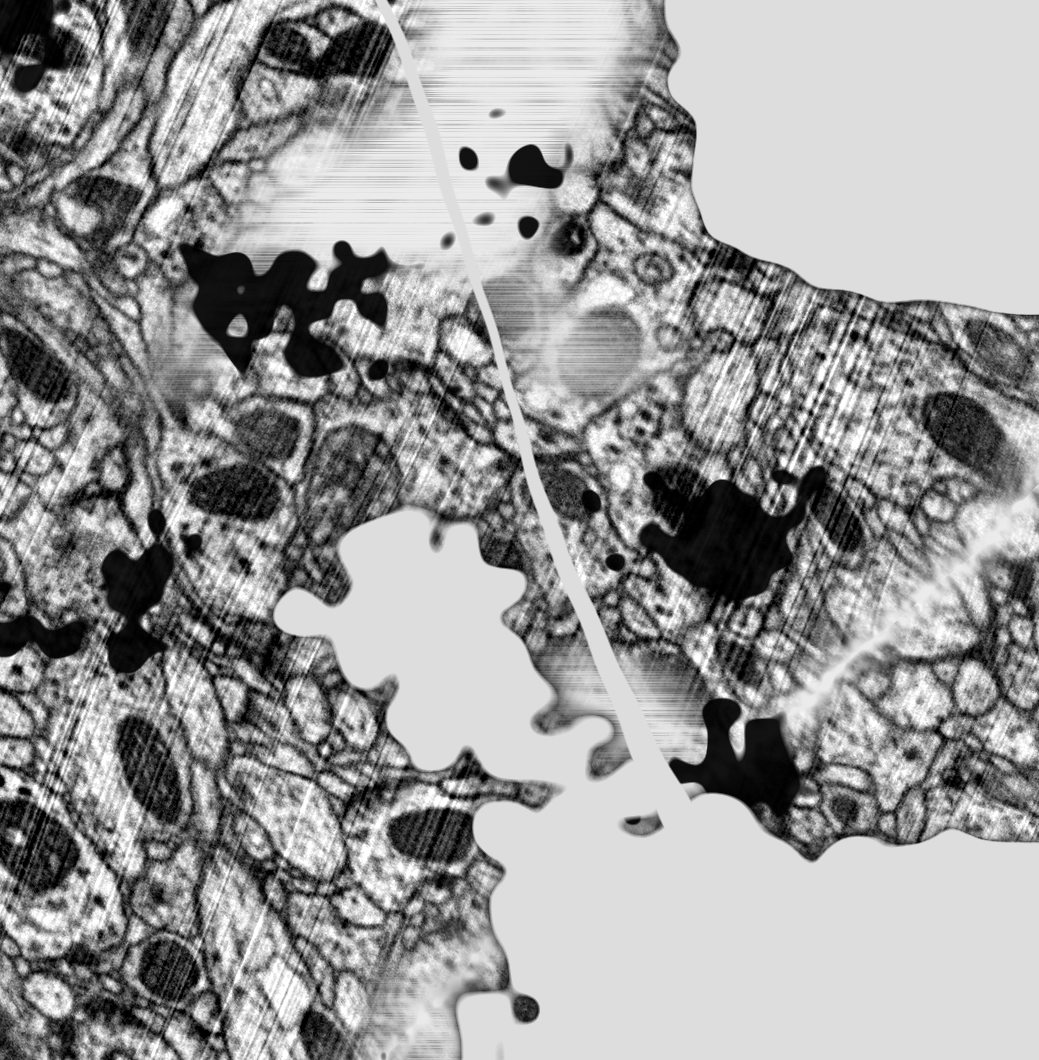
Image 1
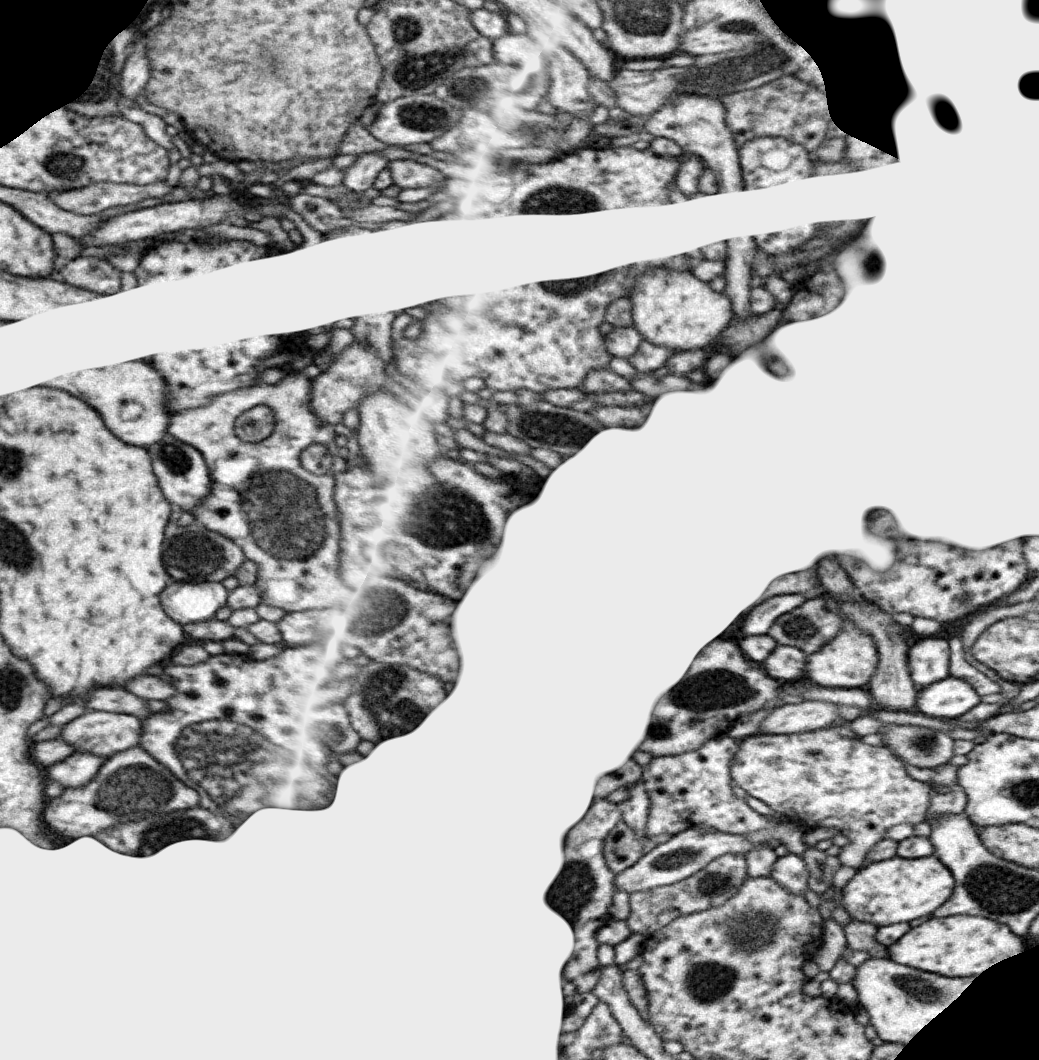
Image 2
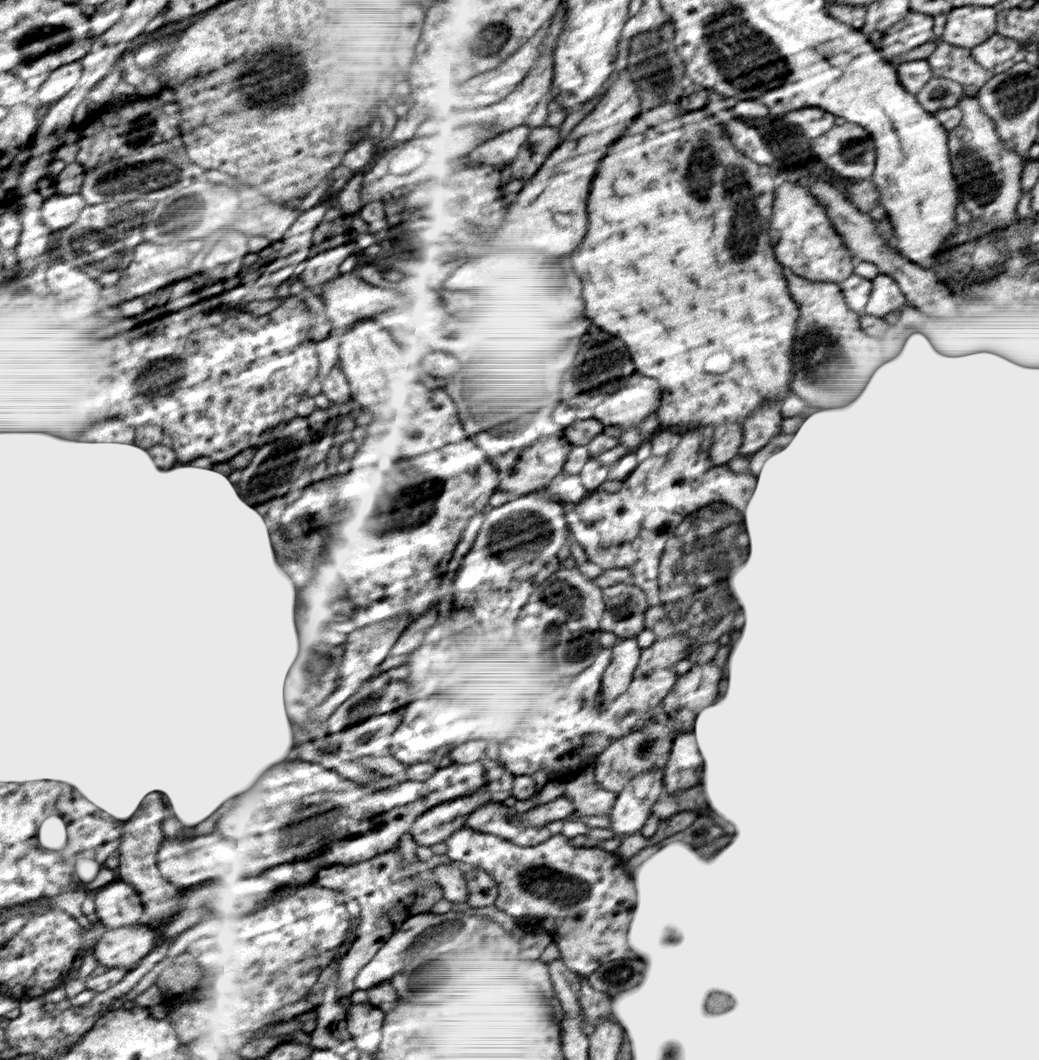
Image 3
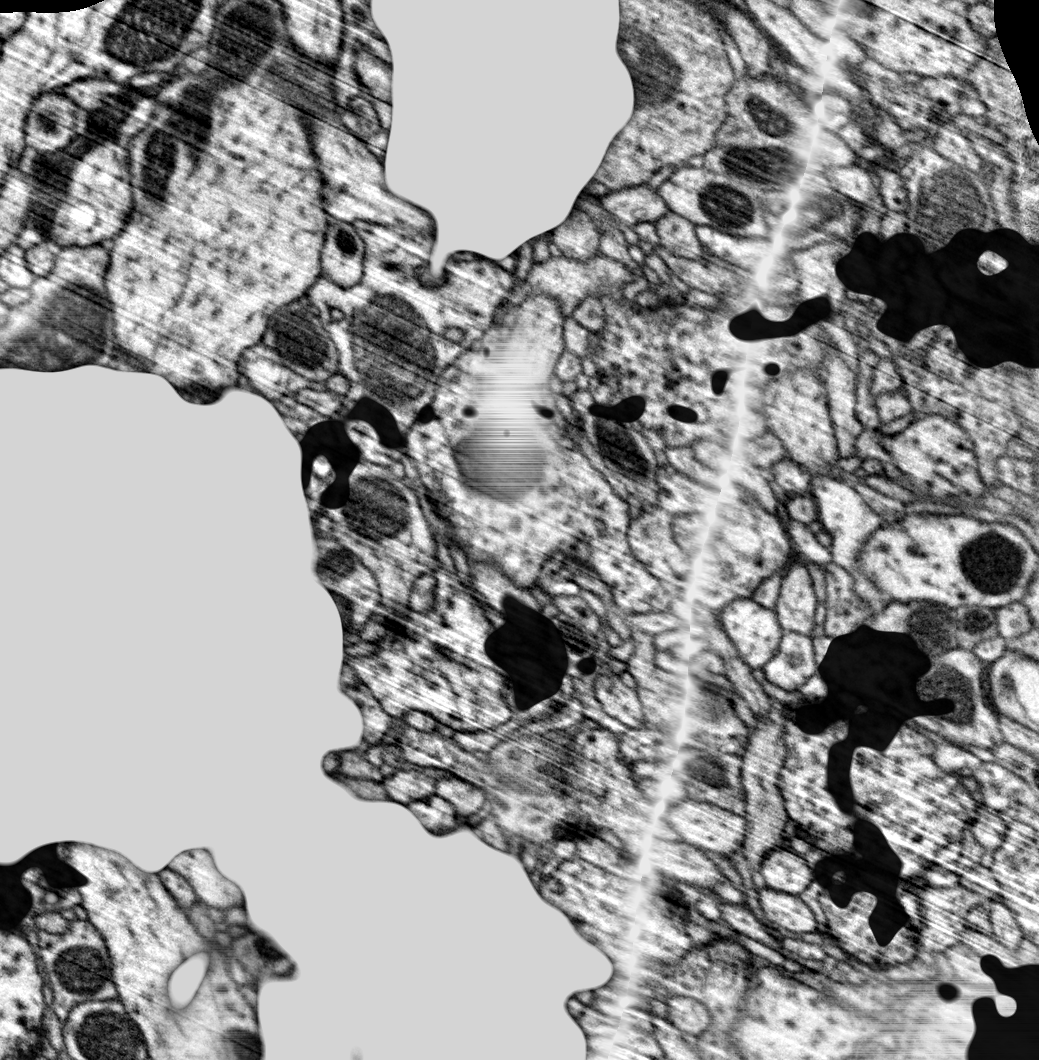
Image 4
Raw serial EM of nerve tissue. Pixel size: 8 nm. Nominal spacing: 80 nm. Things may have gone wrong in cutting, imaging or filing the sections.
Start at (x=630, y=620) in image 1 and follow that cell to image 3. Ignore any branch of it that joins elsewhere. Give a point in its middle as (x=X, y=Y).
(x=415, y=632)

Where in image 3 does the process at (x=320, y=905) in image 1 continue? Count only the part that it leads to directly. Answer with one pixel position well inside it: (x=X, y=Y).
(x=596, y=1007)

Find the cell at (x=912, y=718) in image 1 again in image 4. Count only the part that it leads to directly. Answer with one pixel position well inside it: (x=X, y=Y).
(x=756, y=632)

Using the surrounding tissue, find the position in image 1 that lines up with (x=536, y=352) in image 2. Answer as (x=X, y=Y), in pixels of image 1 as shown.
(x=872, y=442)

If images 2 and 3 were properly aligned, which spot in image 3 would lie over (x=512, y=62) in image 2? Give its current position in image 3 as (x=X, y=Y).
(x=79, y=213)

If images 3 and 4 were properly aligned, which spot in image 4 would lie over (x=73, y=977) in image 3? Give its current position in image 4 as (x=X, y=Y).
(x=832, y=944)

